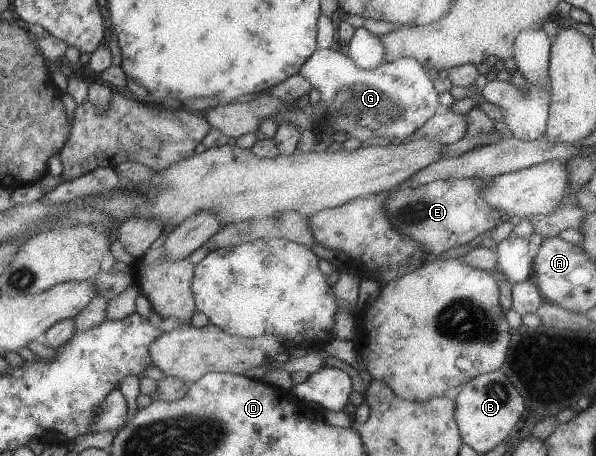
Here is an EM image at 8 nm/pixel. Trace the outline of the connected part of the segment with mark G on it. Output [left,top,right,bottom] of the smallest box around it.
[298,49,438,143]

